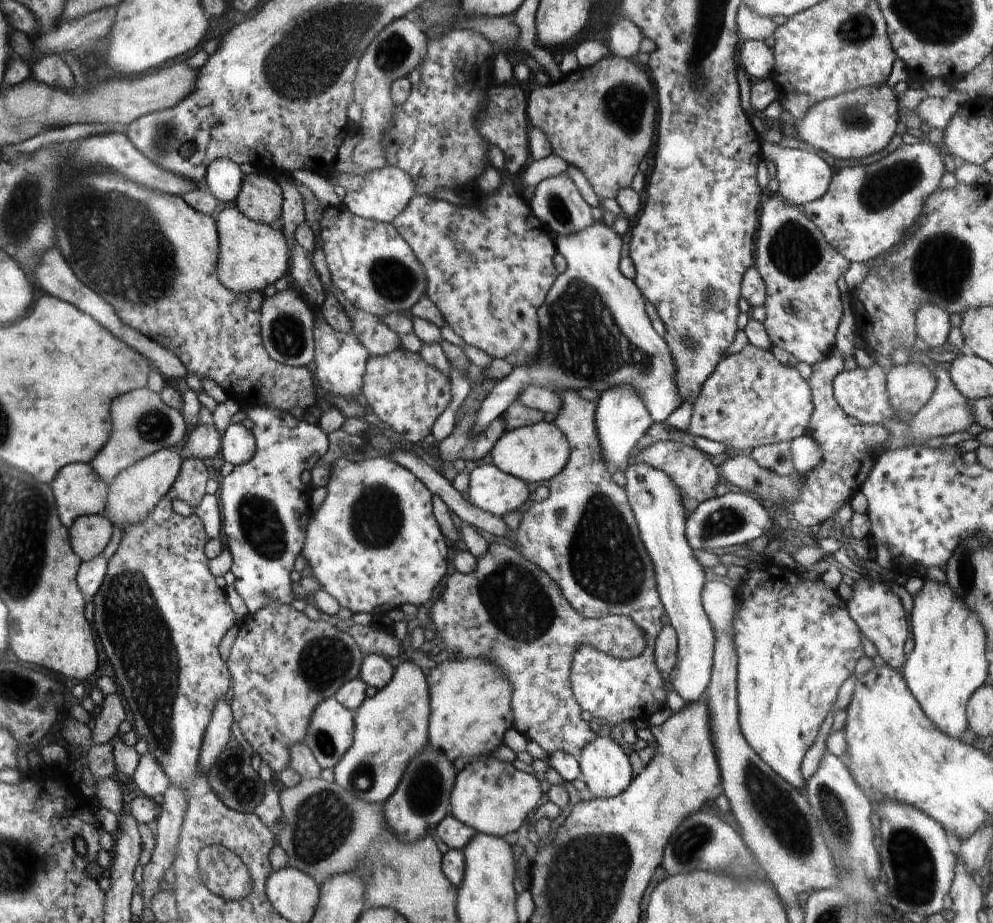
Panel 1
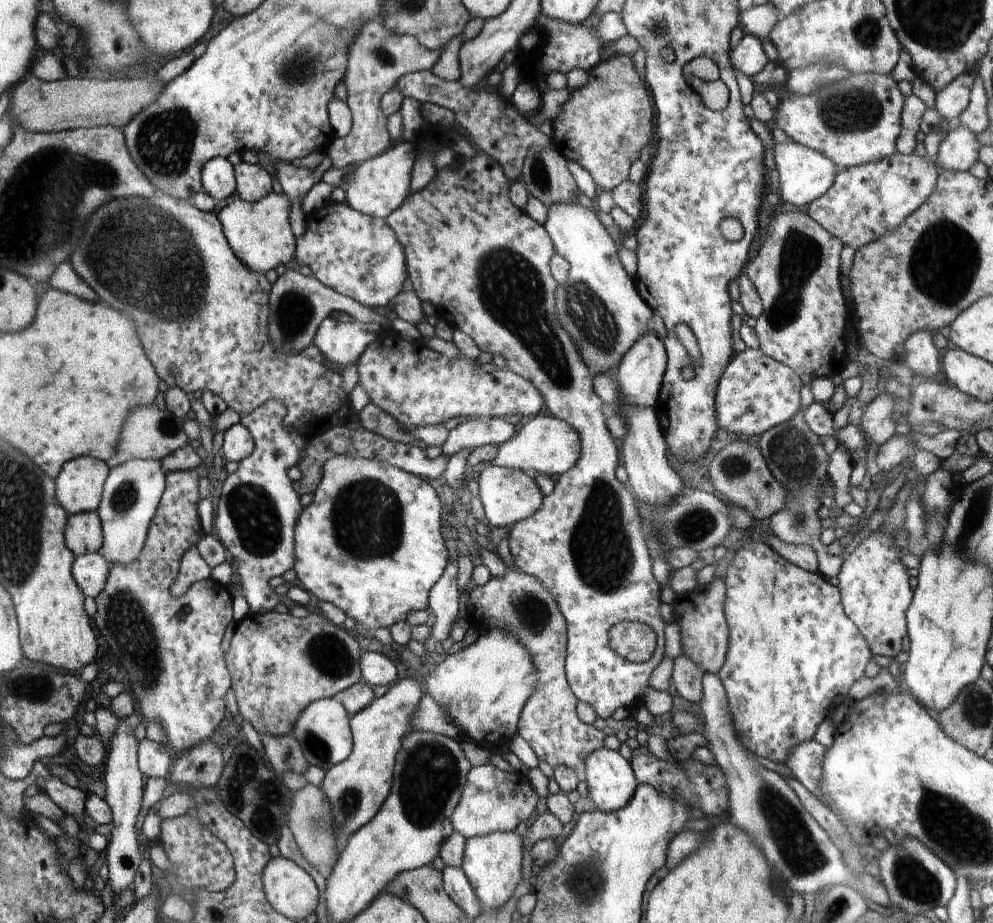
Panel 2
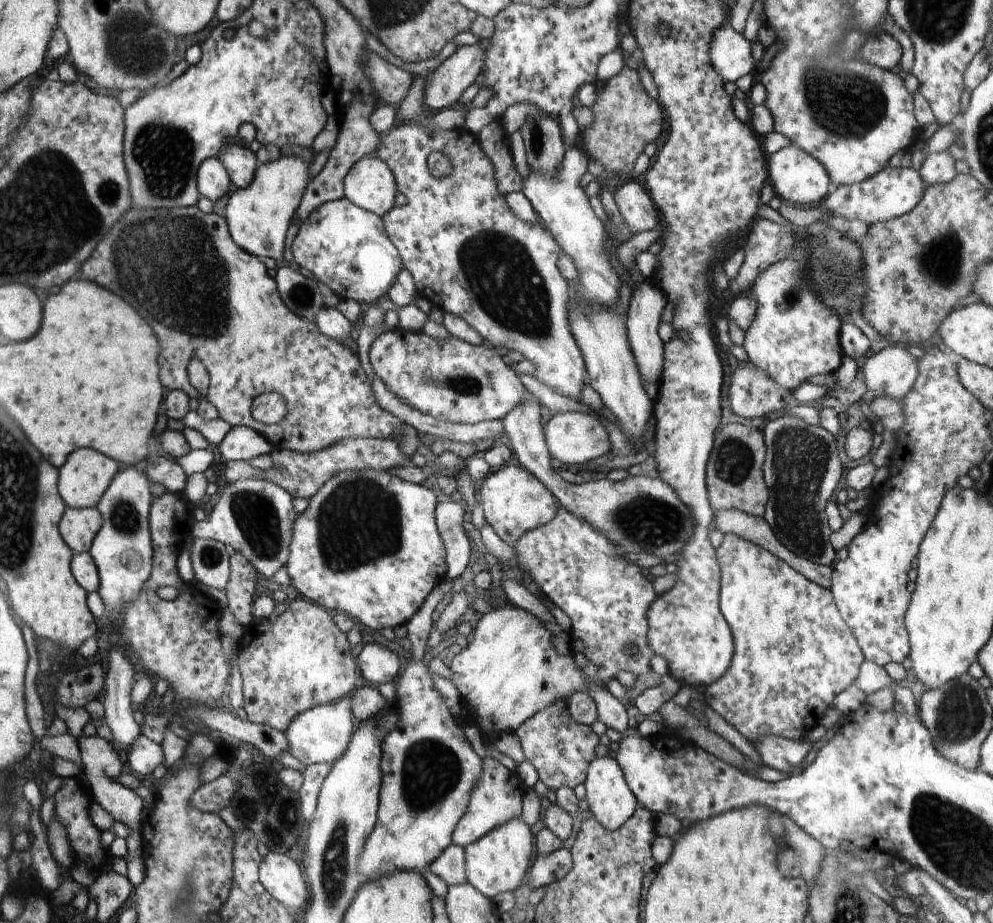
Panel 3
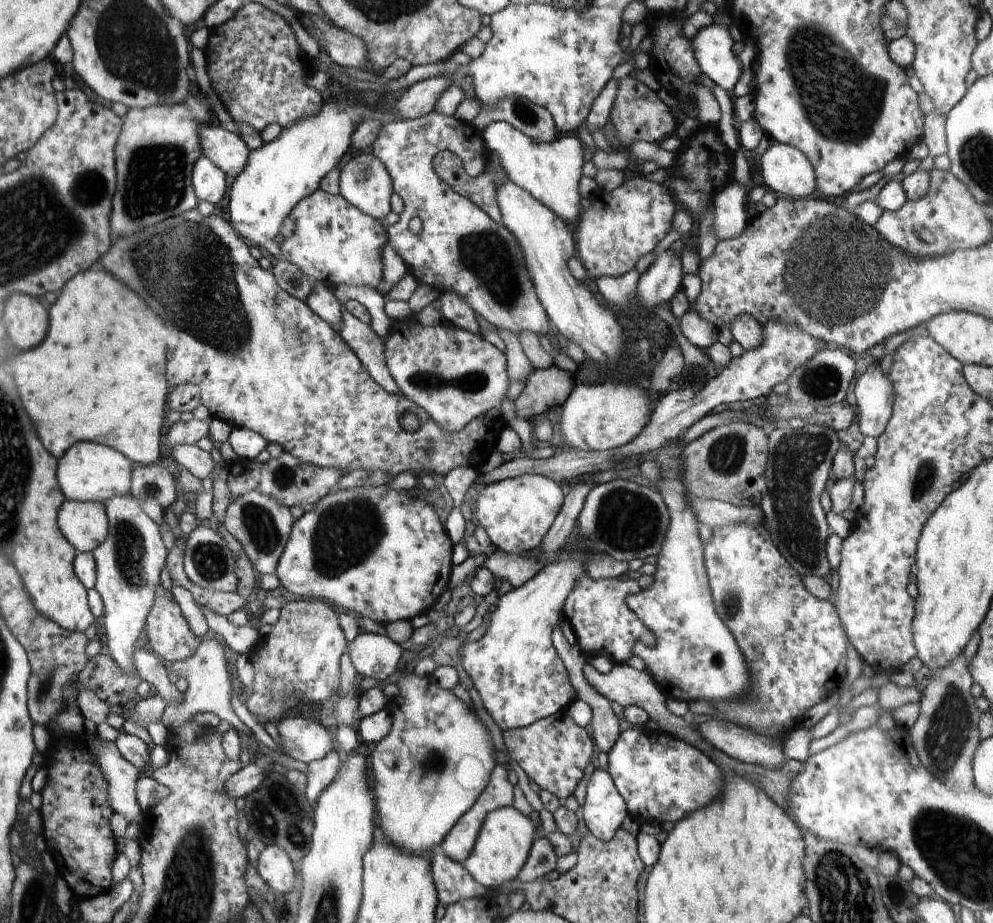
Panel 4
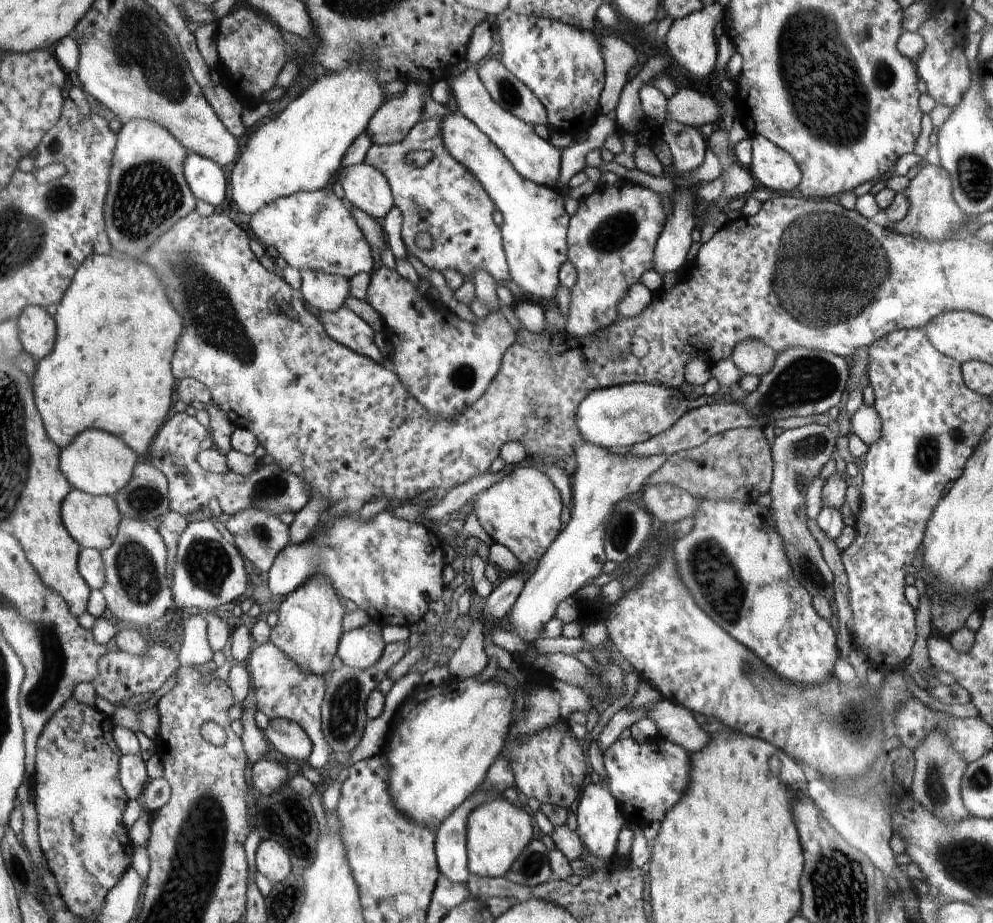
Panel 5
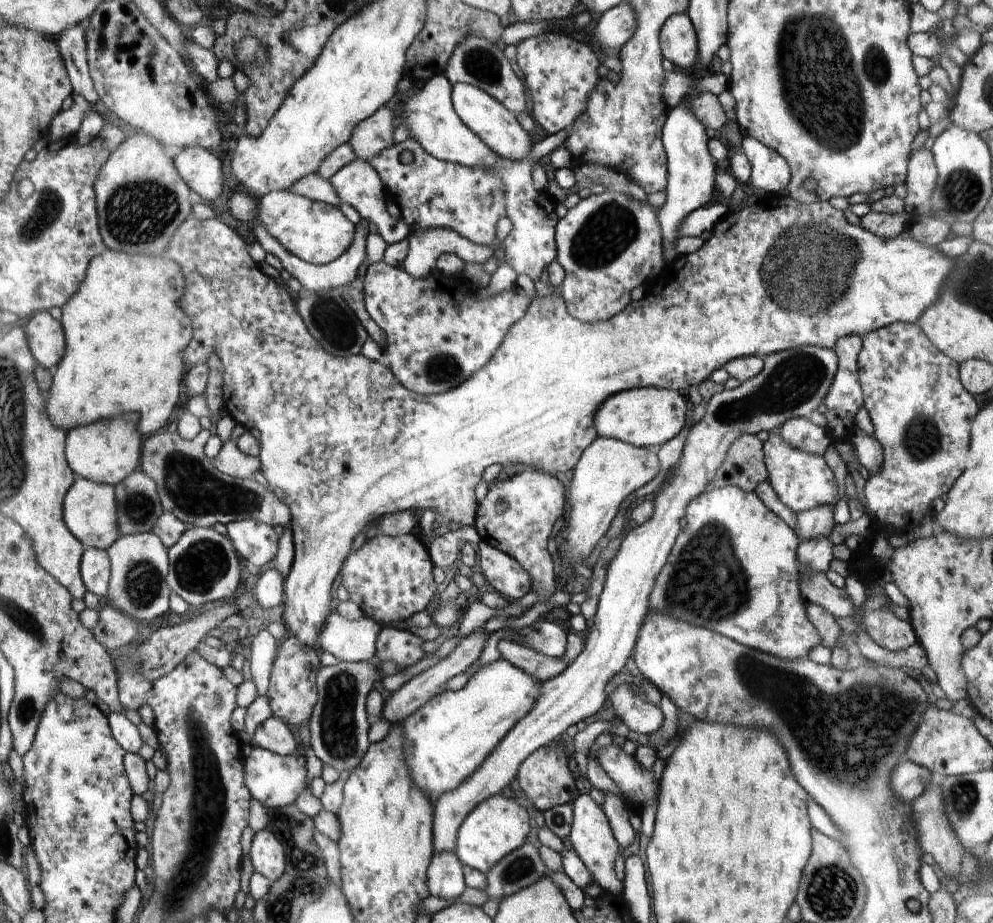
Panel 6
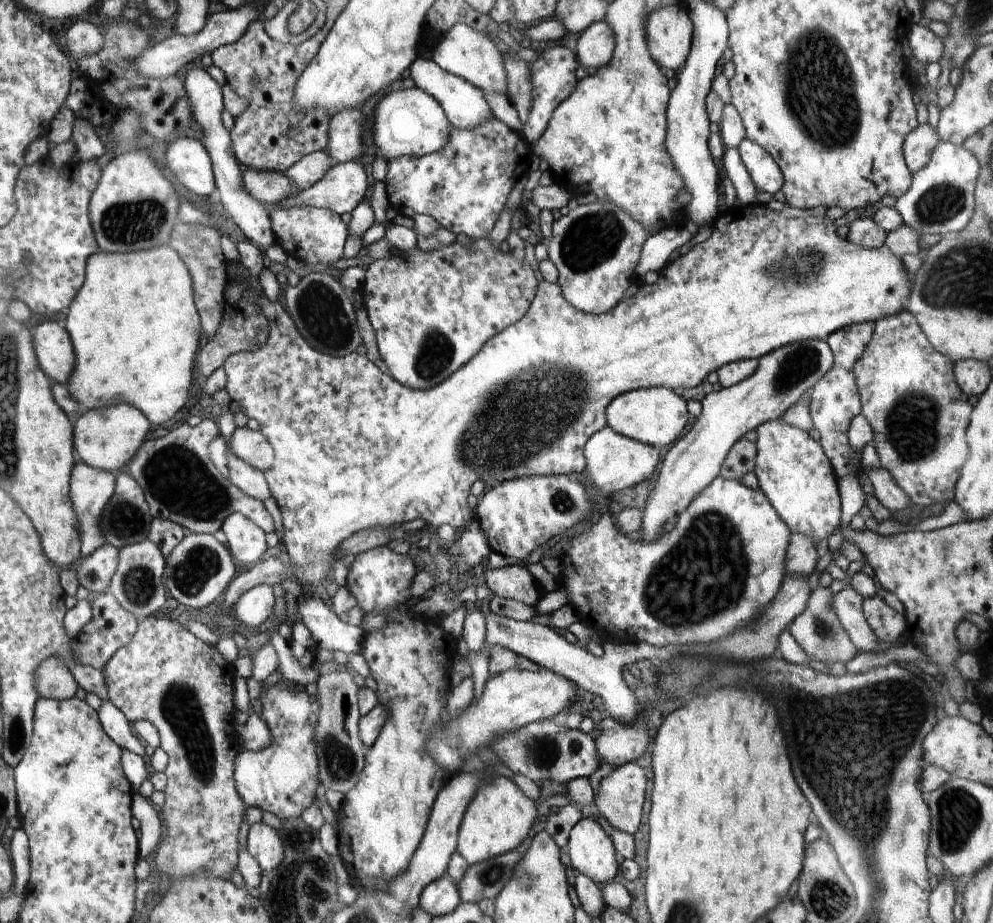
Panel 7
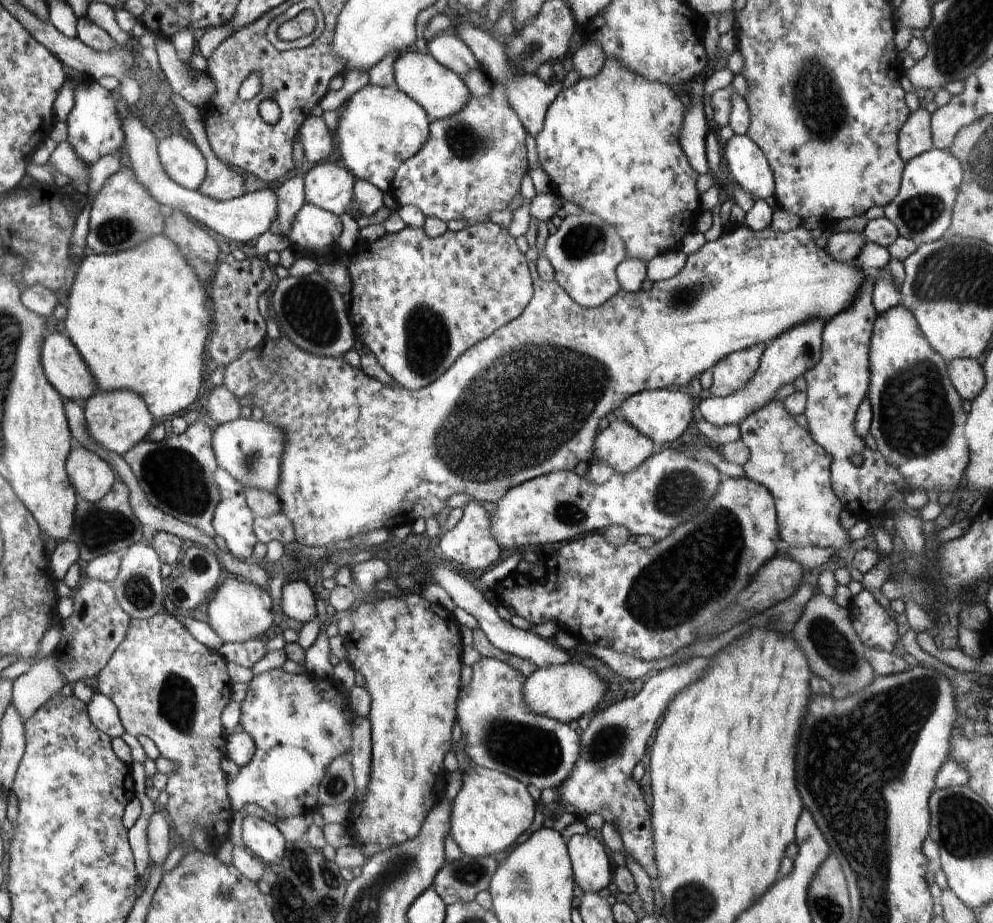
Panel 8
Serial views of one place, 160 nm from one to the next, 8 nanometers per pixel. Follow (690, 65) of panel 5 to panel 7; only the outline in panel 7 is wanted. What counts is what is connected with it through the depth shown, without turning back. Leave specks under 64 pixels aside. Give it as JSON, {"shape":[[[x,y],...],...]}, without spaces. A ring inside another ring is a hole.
{"shape":[[[684,3],[655,8],[645,16],[649,53],[660,68],[682,68],[691,49],[692,33],[693,22]]]}

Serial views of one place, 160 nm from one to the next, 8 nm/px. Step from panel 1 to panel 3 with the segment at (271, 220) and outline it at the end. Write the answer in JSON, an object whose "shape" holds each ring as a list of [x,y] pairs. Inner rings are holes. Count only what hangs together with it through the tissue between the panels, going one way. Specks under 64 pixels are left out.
{"shape":[[[227,144],[222,150],[218,158],[220,158],[225,166],[225,169],[229,171],[230,178],[233,178],[234,184],[239,189],[246,188],[246,186],[254,182],[256,178],[256,170],[260,166],[260,162],[257,159],[257,155],[248,148],[240,147],[236,144]]]}

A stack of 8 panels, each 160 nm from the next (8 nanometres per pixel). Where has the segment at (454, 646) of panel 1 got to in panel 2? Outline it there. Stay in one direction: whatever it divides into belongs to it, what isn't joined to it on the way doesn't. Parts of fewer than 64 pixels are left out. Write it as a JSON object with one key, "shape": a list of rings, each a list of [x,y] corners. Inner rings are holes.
{"shape":[[[507,568],[507,573],[502,578],[490,577],[485,585],[470,585],[468,590],[472,621],[482,625],[484,620],[490,620],[495,625],[482,626],[483,630],[498,627],[499,629],[506,629],[514,633],[516,638],[532,655],[537,670],[537,686],[535,691],[530,695],[528,702],[524,705],[522,714],[520,715],[517,726],[518,734],[523,739],[526,739],[526,742],[529,742],[540,762],[548,762],[553,769],[558,765],[568,767],[574,770],[574,772],[577,772],[579,780],[584,780],[585,760],[592,752],[604,747],[605,736],[594,725],[583,723],[577,715],[577,704],[579,700],[571,691],[565,675],[567,622],[562,616],[553,594],[550,594],[550,591],[546,590],[546,587],[542,586],[542,583],[538,582],[537,578],[530,576],[528,573],[524,574],[518,568]],[[622,621],[608,631],[612,650],[633,663],[645,663],[652,658],[657,647],[654,629],[638,621]]]}

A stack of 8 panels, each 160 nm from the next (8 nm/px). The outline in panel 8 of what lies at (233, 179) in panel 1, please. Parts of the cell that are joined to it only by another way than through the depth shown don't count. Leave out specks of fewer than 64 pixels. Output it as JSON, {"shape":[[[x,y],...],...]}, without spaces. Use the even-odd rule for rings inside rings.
{"shape":[[[181,135],[159,138],[157,141],[159,161],[166,174],[189,191],[197,191],[208,174],[208,160],[201,150]]]}

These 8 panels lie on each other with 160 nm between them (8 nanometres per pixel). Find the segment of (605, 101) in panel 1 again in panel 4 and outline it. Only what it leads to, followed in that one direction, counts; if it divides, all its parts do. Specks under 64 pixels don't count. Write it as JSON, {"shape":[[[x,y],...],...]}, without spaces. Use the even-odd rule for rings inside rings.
{"shape":[[[629,74],[619,80],[617,97],[614,101],[610,117],[615,121],[615,136],[619,139],[621,150],[628,150],[629,144],[635,140],[646,140],[660,144],[664,139],[674,135],[676,118],[666,105],[653,91],[642,82]]]}

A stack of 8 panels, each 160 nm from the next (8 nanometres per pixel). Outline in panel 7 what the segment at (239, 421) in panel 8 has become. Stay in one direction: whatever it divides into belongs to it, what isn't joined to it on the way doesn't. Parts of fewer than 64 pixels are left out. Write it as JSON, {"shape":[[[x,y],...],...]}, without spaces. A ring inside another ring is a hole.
{"shape":[[[246,425],[236,427],[227,438],[227,447],[236,458],[263,473],[273,465],[273,448],[260,430],[252,430]]]}

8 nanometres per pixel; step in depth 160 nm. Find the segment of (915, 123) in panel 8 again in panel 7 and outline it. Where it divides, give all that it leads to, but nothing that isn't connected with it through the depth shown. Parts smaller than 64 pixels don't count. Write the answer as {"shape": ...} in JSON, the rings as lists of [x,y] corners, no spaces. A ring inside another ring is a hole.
{"shape":[[[928,122],[919,124],[906,135],[903,153],[906,164],[913,173],[921,171],[930,162],[938,141],[937,132]]]}

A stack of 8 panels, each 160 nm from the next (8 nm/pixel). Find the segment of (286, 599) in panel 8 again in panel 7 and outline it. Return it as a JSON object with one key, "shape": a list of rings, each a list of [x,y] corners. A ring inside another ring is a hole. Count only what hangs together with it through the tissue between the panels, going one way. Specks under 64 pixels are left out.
{"shape":[[[313,594],[298,597],[297,605],[302,623],[312,633],[319,649],[332,649],[347,655],[360,652],[366,633],[361,627],[340,621],[337,614]]]}

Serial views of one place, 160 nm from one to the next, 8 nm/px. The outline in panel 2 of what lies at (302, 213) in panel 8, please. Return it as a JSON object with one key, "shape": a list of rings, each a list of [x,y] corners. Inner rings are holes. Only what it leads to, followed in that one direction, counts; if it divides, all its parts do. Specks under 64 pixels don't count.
{"shape":[[[330,201],[321,208],[306,213],[305,223],[302,236],[295,239],[296,260],[300,265],[308,267],[324,286],[372,309],[388,306],[390,300],[394,300],[409,285],[403,246],[385,219],[362,214],[347,203]]]}

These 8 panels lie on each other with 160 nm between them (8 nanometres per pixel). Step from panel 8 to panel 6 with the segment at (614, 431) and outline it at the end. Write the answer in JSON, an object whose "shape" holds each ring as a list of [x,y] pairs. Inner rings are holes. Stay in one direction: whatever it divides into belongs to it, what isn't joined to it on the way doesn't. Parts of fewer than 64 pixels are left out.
{"shape":[[[598,436],[586,447],[573,471],[570,490],[572,510],[566,541],[570,564],[583,564],[582,559],[592,552],[600,538],[610,528],[610,523],[619,512],[622,502],[660,472],[660,463],[657,454],[646,448],[615,438]]]}

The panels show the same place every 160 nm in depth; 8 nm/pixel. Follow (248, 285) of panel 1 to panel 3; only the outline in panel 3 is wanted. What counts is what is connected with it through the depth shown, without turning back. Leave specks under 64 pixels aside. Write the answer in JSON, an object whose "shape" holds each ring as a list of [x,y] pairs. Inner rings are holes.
{"shape":[[[312,146],[310,150],[313,151],[312,154],[296,154],[290,156],[283,156],[280,154],[280,156],[275,161],[269,163],[261,163],[258,170],[256,170],[256,178],[254,178],[254,182],[246,186],[246,188],[237,189],[236,191],[234,191],[234,194],[231,194],[226,205],[226,218],[229,219],[229,233],[232,235],[233,241],[237,243],[239,247],[242,247],[245,251],[249,251],[250,254],[254,254],[254,256],[257,256],[258,258],[274,258],[274,260],[282,258],[284,254],[284,239],[286,238],[286,232],[288,232],[288,228],[290,228],[292,222],[295,222],[295,212],[298,210],[298,205],[303,199],[307,184],[311,181],[310,165],[312,164],[313,159],[309,161],[308,156],[312,155],[314,158],[317,153],[314,151]]]}

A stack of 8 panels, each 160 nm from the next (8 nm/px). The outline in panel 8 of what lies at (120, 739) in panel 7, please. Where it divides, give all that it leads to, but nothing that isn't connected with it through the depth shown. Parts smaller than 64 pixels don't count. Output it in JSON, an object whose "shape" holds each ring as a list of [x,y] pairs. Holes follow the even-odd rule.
{"shape":[[[95,691],[87,706],[93,725],[98,730],[112,739],[124,734],[125,728],[119,716],[119,710],[110,696]],[[133,763],[134,786],[138,786],[138,798],[141,802],[141,814],[136,823],[128,830],[128,842],[130,843],[135,867],[140,878],[146,874],[148,862],[150,862],[149,850],[147,847],[147,828],[151,816],[155,813],[153,802],[146,795],[145,769],[140,763]]]}

